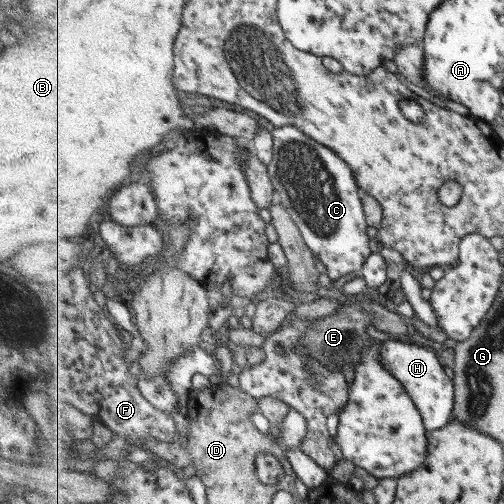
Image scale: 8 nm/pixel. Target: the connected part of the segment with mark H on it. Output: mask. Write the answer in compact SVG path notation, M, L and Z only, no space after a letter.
M403 338L383 342L381 354L381 365L405 386L405 390L419 408L427 430L436 431L446 427L451 422L456 390L453 388L453 380L445 374L444 364L435 356L435 351Z

